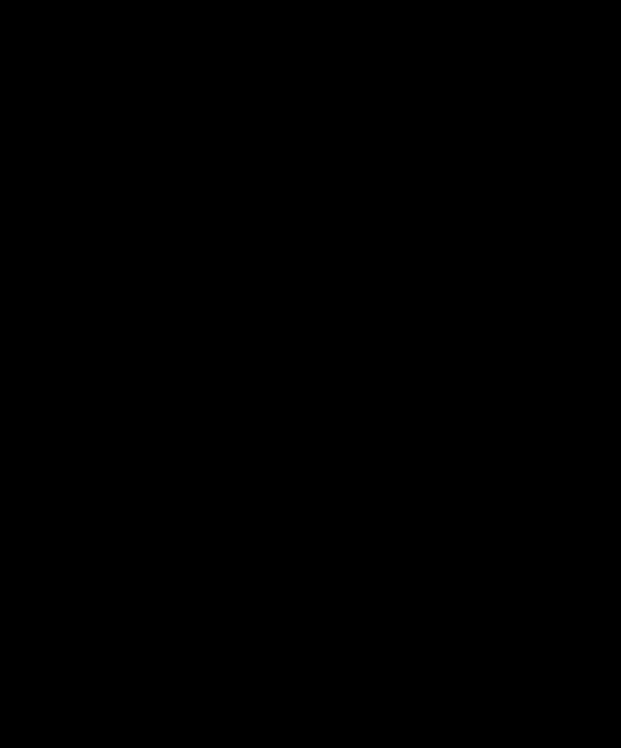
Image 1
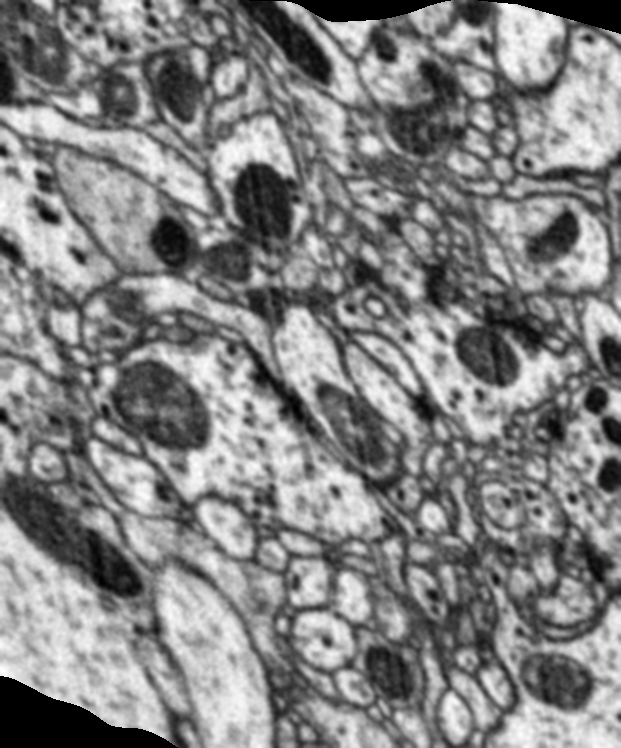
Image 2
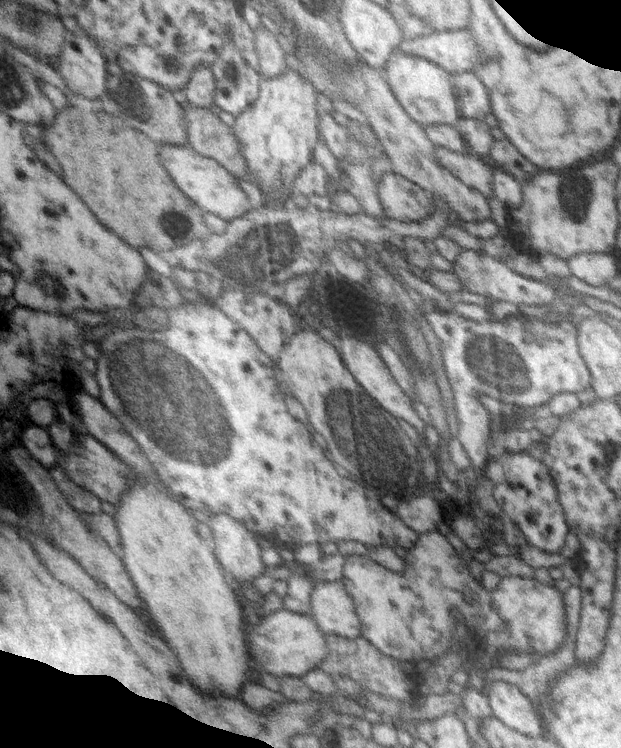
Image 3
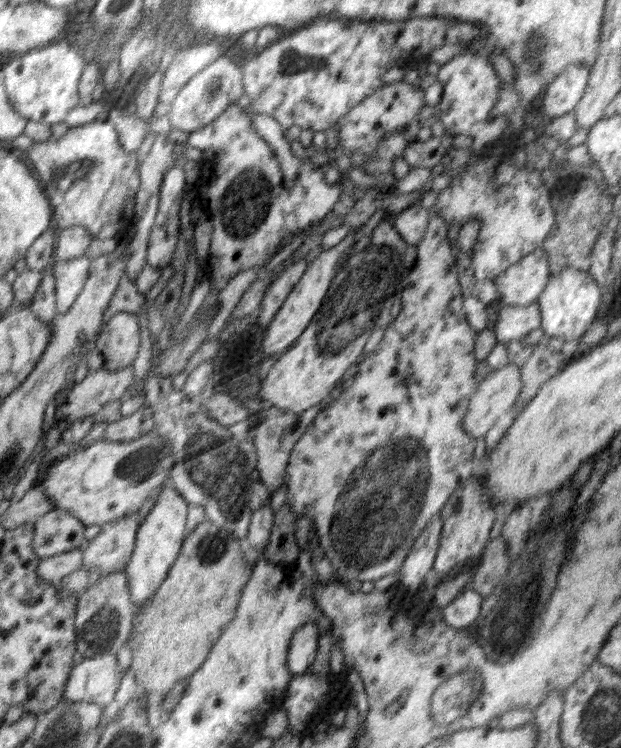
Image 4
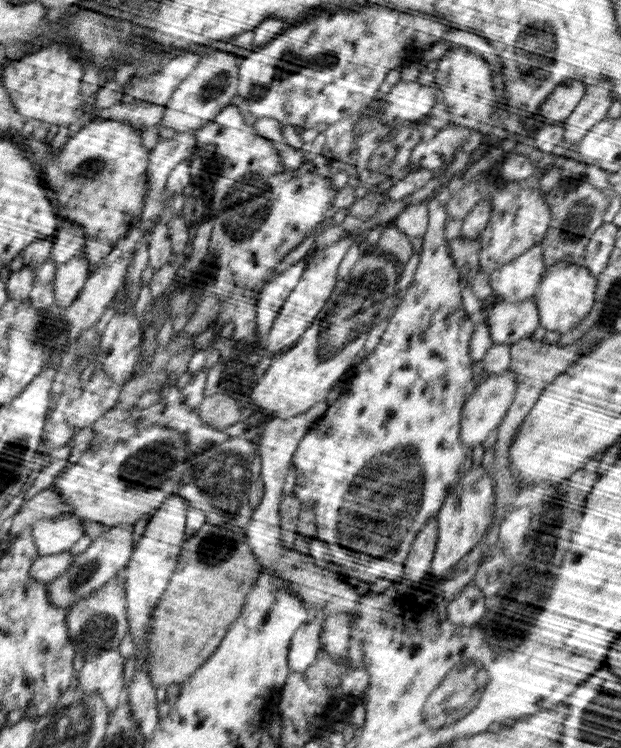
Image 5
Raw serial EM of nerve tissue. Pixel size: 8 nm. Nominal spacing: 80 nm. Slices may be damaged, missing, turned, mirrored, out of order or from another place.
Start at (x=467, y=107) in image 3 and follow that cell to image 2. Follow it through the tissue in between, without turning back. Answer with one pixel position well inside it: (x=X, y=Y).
(x=476, y=85)

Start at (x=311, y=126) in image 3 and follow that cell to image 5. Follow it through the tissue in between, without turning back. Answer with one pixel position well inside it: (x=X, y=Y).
(x=115, y=486)

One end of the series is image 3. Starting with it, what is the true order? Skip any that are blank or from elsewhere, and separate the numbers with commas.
3, 4, 5, 2

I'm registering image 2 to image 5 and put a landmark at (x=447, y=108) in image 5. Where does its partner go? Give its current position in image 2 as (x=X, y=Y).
(x=529, y=578)

